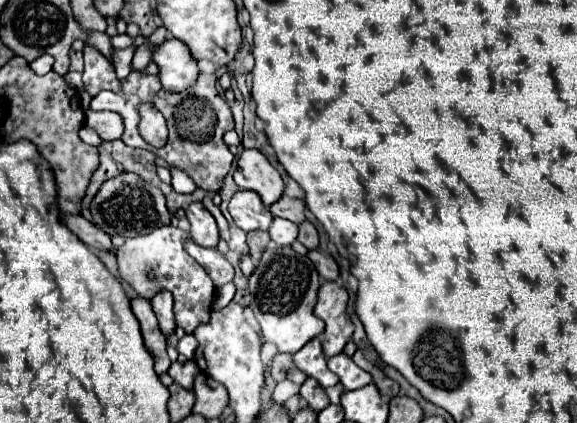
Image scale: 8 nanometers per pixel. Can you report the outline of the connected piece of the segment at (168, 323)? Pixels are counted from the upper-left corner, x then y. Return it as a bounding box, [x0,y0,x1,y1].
[150,290,176,334]

